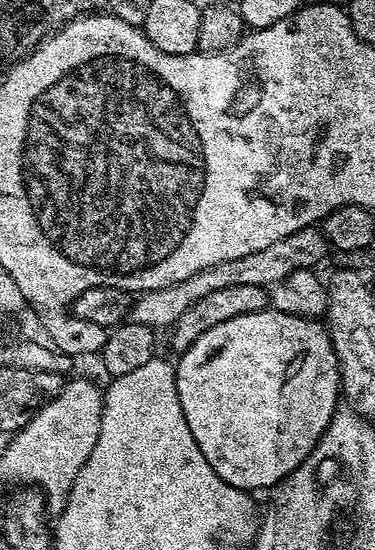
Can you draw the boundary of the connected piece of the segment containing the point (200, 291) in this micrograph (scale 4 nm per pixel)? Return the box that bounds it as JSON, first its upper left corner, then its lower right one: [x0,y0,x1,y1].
[128,226,332,328]

